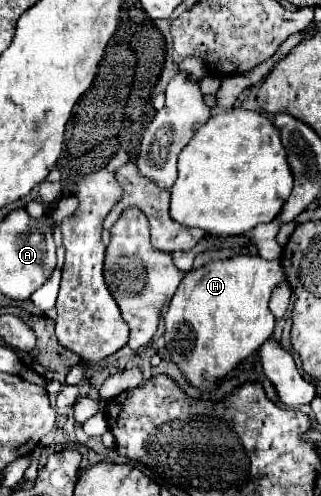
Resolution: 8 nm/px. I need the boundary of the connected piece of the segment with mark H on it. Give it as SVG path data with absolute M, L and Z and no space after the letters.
M246 254L186 272L164 314L164 338L172 362L180 368L190 386L200 392L216 390L228 372L270 338L274 316L268 308L268 300L284 278L278 260L268 262L260 256Z

